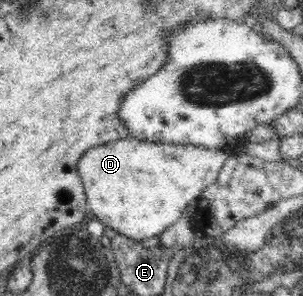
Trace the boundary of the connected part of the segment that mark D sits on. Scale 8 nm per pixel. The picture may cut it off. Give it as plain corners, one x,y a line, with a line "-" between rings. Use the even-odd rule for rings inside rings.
131,135
106,143
87,150
77,164
88,210
110,234
124,234
140,242
175,224
189,202
199,200
205,188
215,184
229,155
223,149
152,144

